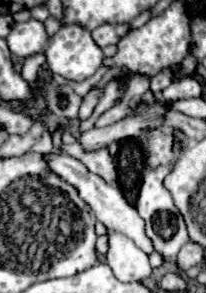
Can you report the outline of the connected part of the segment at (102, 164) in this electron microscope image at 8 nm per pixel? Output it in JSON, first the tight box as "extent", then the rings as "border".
{"extent":[60,143,116,183],"border":[[[74,143],[74,145],[60,145],[60,151],[66,151],[68,155],[80,159],[92,173],[104,177],[108,183],[116,179],[116,163],[112,161],[108,149],[86,153],[78,143]]]}

